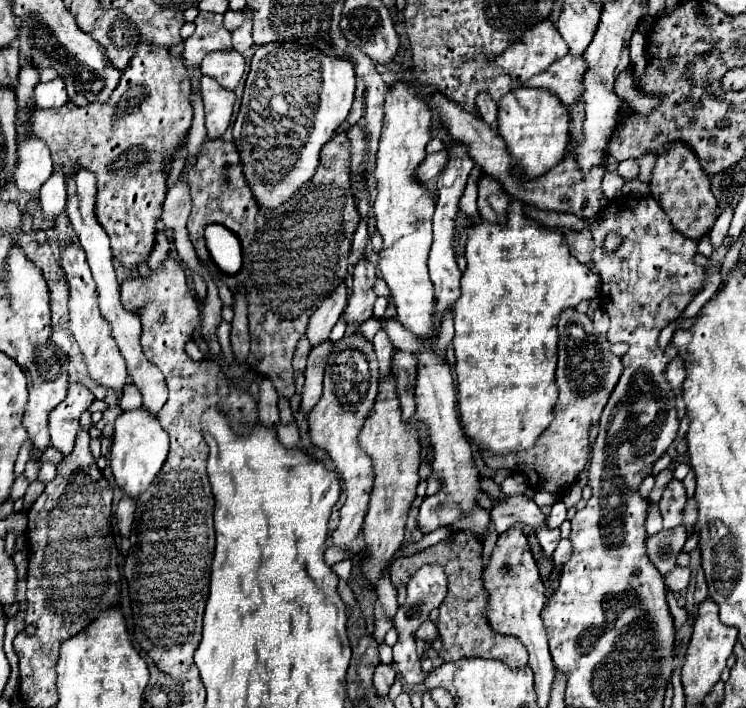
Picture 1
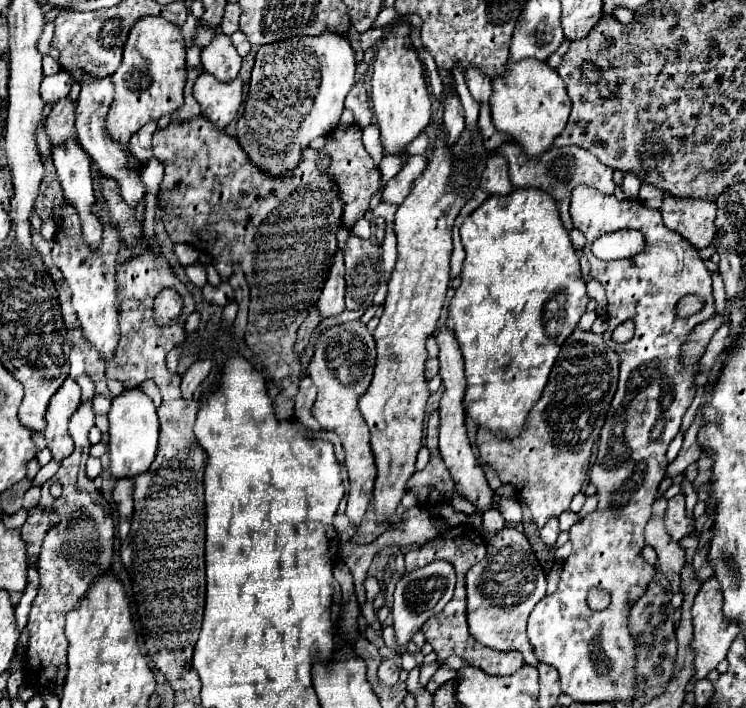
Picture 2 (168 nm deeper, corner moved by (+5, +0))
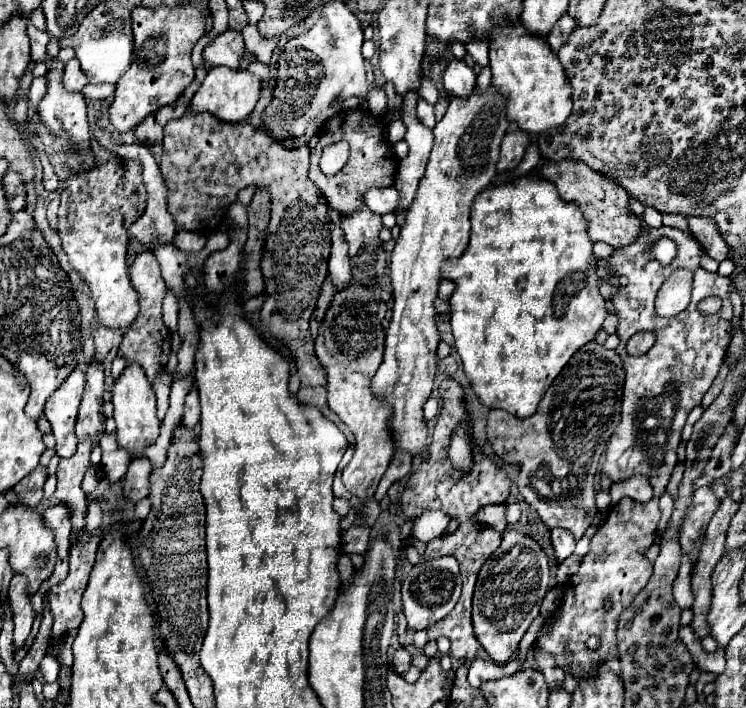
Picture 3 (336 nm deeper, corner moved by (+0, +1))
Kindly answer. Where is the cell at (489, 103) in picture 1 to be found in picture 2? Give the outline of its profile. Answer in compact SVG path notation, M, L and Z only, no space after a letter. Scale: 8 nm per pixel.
M468 69L466 71L466 83L468 83L468 89L472 93L472 97L476 99L476 103L488 103L490 101L490 95L492 95L492 81L482 75L478 69Z

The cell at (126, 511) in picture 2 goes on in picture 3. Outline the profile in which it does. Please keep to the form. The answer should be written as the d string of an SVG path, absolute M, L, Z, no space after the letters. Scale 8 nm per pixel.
M139 456L139 460L131 460L129 470L125 474L125 496L133 502L139 502L147 498L149 492L149 476L151 476L151 462L145 456Z

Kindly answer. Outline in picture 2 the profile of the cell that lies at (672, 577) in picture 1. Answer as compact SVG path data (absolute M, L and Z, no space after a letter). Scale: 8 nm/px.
M658 497L652 505L652 517L646 523L644 537L646 543L652 545L658 553L658 569L666 573L672 591L680 591L680 571L684 569L684 549L674 541L666 529L664 529L664 511L666 511L666 499Z

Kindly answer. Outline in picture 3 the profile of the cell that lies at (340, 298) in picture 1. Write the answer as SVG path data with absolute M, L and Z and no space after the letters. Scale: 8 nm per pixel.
M331 222L331 256L329 256L329 276L333 286L341 290L351 280L351 266L349 266L349 248L343 240L343 230Z

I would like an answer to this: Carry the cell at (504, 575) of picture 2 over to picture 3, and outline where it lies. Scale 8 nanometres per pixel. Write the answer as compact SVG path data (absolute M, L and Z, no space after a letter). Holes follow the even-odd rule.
M507 530L497 552L493 552L493 556L489 556L483 564L473 594L473 630L493 662L505 664L513 658L523 634L539 614L539 606L547 594L547 582L549 564L539 544L521 532ZM509 602L519 602L519 606ZM503 626L517 628L503 630Z

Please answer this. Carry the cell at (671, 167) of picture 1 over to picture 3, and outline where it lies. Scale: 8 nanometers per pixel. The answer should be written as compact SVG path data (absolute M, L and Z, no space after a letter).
M689 216L689 226L691 232L695 236L695 240L699 240L701 248L717 262L725 260L729 256L729 246L725 244L723 236L717 232L715 224L709 218L697 218L697 216Z

